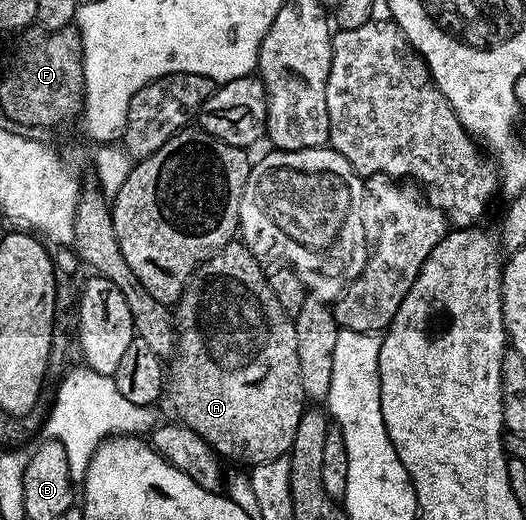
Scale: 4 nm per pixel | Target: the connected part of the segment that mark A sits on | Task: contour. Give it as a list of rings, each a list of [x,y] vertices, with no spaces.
[[[234,241],[228,243],[223,249],[219,249],[206,263],[202,263],[200,267],[197,268],[196,273],[193,274],[192,279],[189,280],[189,284],[185,286],[185,292],[181,294],[181,298],[177,300],[175,304],[175,322],[177,325],[177,349],[175,354],[172,356],[171,362],[173,364],[168,364],[167,367],[167,391],[173,394],[173,407],[177,410],[176,418],[180,422],[184,423],[185,426],[190,427],[195,433],[199,433],[201,438],[217,452],[218,456],[222,460],[228,461],[230,459],[233,463],[249,463],[250,468],[258,467],[261,463],[266,463],[267,461],[275,461],[281,455],[288,455],[291,445],[295,441],[295,429],[299,429],[299,417],[307,410],[307,400],[305,394],[303,393],[303,381],[299,381],[299,341],[297,340],[297,334],[295,333],[295,322],[283,309],[283,305],[279,305],[279,301],[275,301],[275,293],[271,293],[269,288],[269,281],[266,272],[263,270],[261,272],[262,264],[252,253],[246,249],[245,244],[240,241]]]

